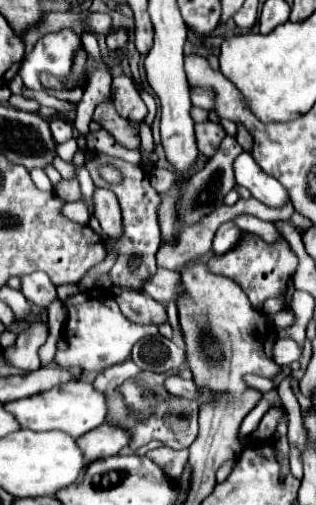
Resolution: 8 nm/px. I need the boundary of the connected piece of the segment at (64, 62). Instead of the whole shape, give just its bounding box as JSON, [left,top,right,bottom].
[18,27,84,91]

